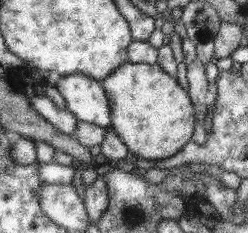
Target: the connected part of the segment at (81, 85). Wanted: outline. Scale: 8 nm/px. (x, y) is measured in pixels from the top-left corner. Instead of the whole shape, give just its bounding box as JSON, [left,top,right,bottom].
[54,74,110,129]

